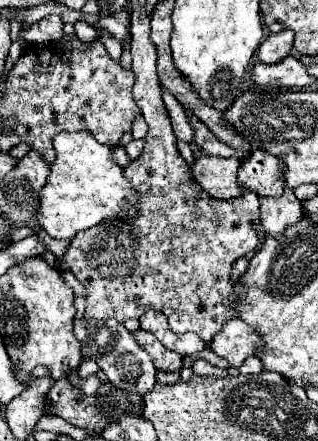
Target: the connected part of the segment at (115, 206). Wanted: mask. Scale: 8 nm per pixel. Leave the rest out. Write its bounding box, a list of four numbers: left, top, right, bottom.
[36,132,138,240]

